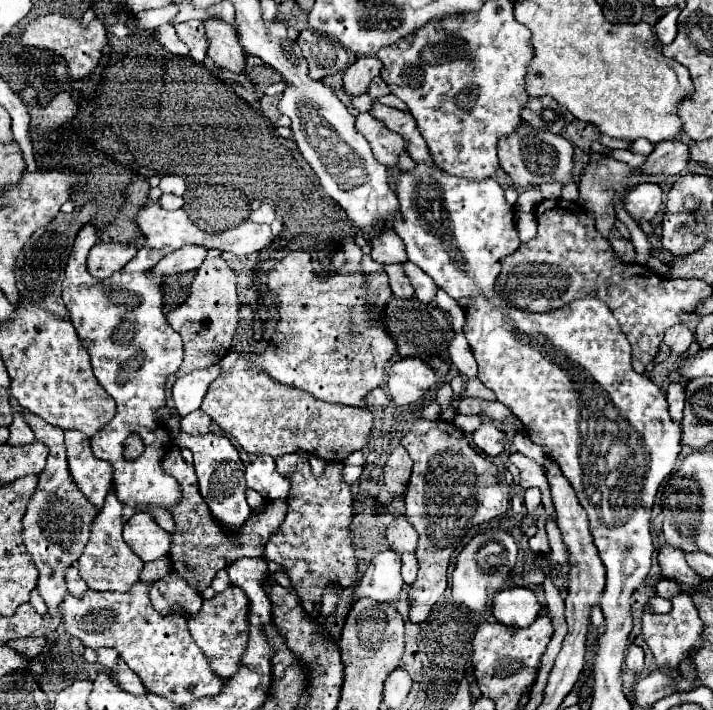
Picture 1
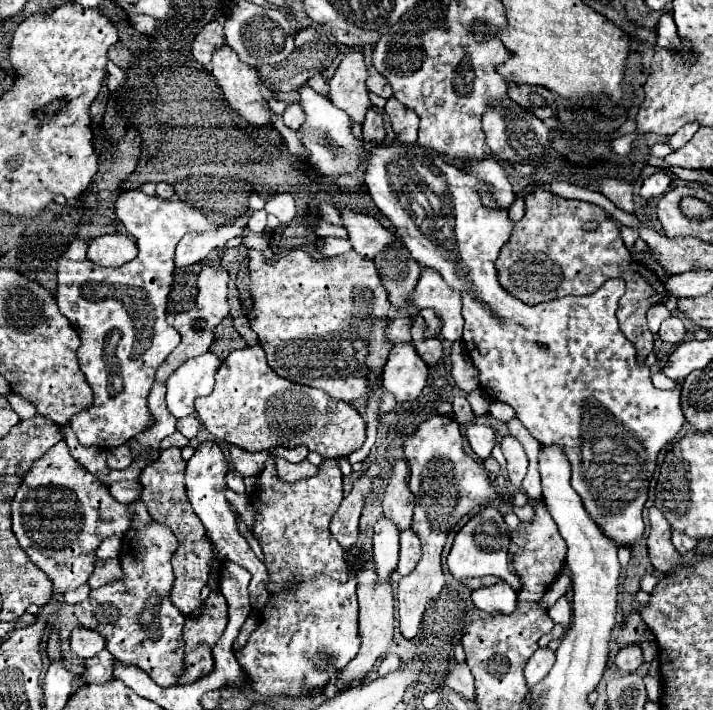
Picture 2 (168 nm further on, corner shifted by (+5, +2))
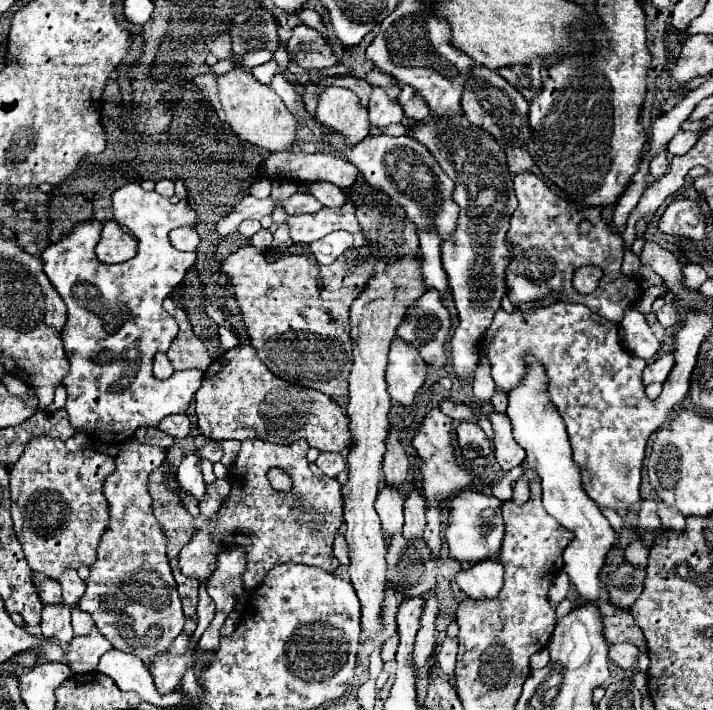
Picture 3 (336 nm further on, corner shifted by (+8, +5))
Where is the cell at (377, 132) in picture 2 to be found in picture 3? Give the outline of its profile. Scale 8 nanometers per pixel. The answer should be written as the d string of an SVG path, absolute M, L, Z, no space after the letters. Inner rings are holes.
M380 88L372 90L368 112L370 112L370 124L380 130L392 122L400 122L404 118L404 112L398 106L398 102L390 100Z

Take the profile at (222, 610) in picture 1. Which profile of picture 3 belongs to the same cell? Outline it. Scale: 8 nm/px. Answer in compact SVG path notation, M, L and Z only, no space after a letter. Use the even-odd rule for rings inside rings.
M182 632L178 640L174 640L174 644L168 648L168 652L158 656L150 666L150 674L160 692L174 692L180 686L184 672L196 668L198 650L190 648L192 642L192 634Z

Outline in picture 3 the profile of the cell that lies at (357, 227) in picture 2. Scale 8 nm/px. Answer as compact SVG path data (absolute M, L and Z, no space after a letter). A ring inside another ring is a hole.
M320 180L312 182L310 184L310 194L314 198L318 198L324 206L330 206L330 208L342 208L342 204L346 202L346 194L330 182L320 182Z

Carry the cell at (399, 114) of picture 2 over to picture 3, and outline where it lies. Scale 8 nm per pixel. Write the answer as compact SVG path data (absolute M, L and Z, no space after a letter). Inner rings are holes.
M402 86L402 92L400 92L400 96L398 96L398 104L402 106L404 116L406 116L408 120L418 120L418 122L422 122L422 120L426 120L426 118L430 116L430 110L428 110L426 102L424 102L416 92L412 92L410 86Z

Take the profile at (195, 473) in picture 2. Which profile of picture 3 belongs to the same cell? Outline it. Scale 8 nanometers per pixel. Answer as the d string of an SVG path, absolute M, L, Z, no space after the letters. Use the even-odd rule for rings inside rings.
M188 454L182 464L178 466L176 472L178 484L180 488L190 494L192 498L196 498L198 502L206 496L206 482L202 478L202 470L200 470L200 458L196 454Z

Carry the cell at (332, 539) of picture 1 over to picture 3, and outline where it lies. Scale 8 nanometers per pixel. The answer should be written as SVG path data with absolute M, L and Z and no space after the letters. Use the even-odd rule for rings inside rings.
M244 440L236 464L230 468L228 478L232 482L232 492L228 494L228 504L220 508L216 522L206 520L198 512L198 502L180 490L176 476L170 476L168 486L180 492L182 504L196 518L196 534L182 552L180 568L186 576L196 580L206 580L216 570L216 556L228 544L240 544L248 552L248 570L244 572L244 588L254 590L262 584L266 574L286 562L300 562L308 566L318 566L326 572L336 572L340 566L334 560L332 542L342 524L342 492L340 482L330 476L316 478L306 460L308 452L306 440L296 440L290 446L278 446L264 440ZM278 466L292 478L290 492L278 492L270 486L266 478L266 468Z

